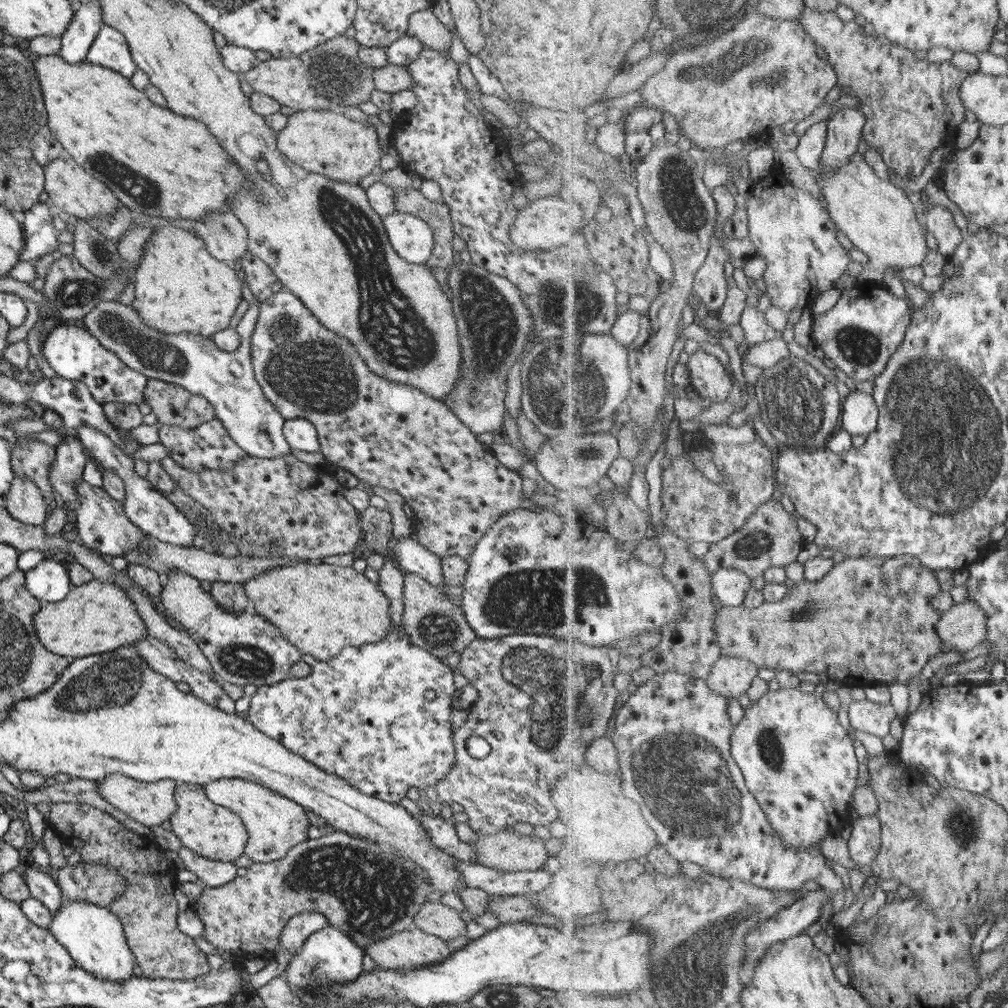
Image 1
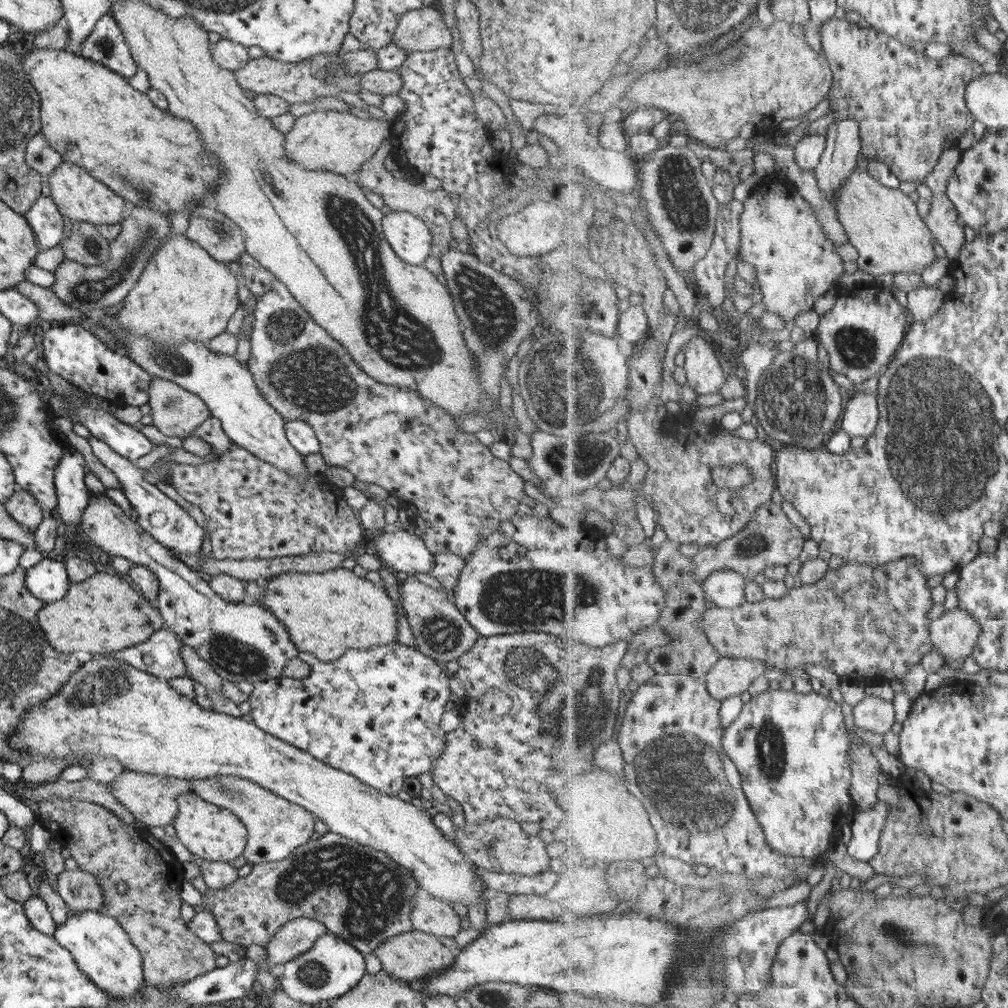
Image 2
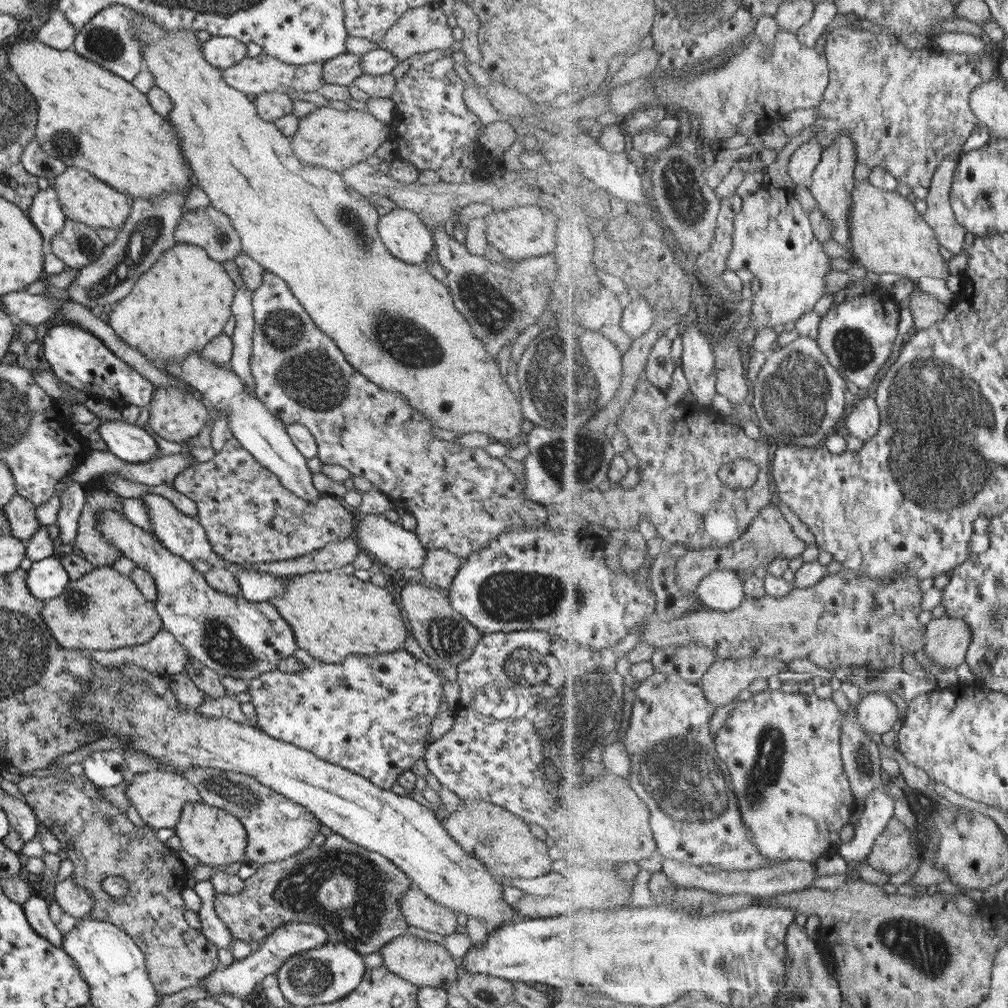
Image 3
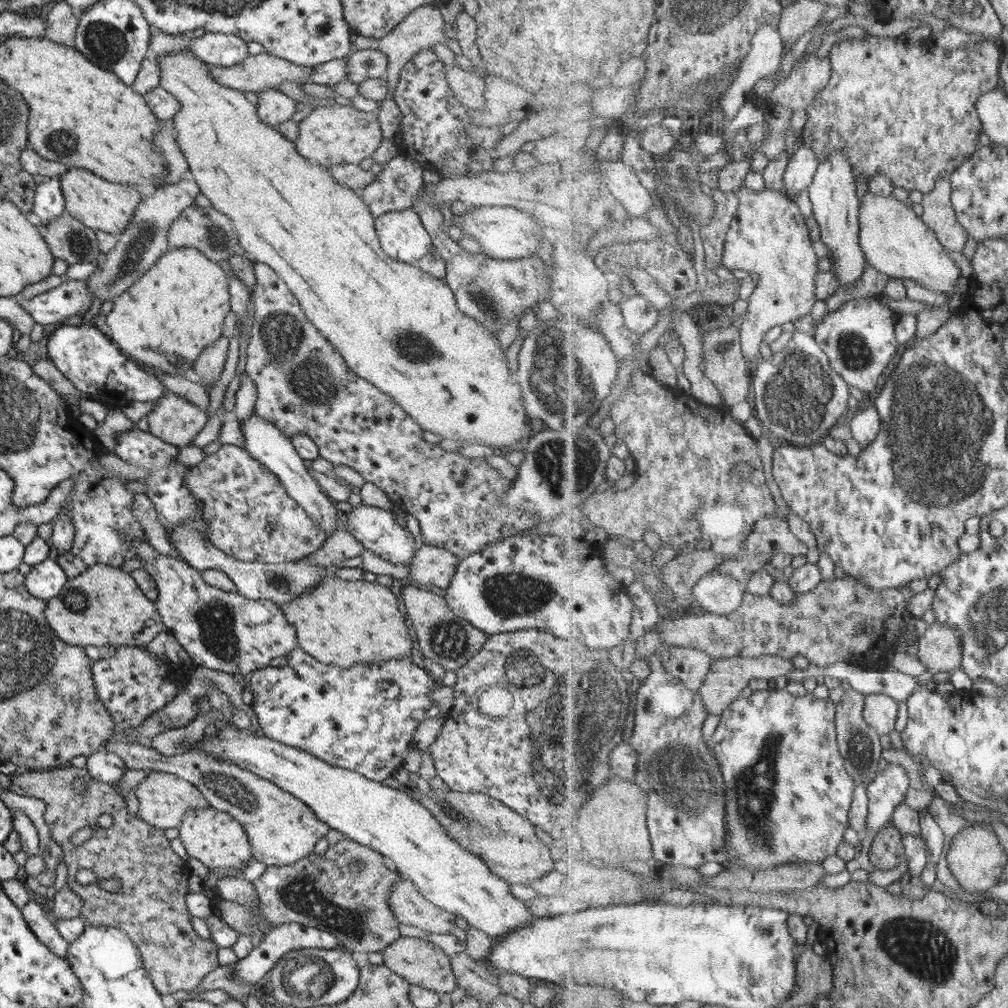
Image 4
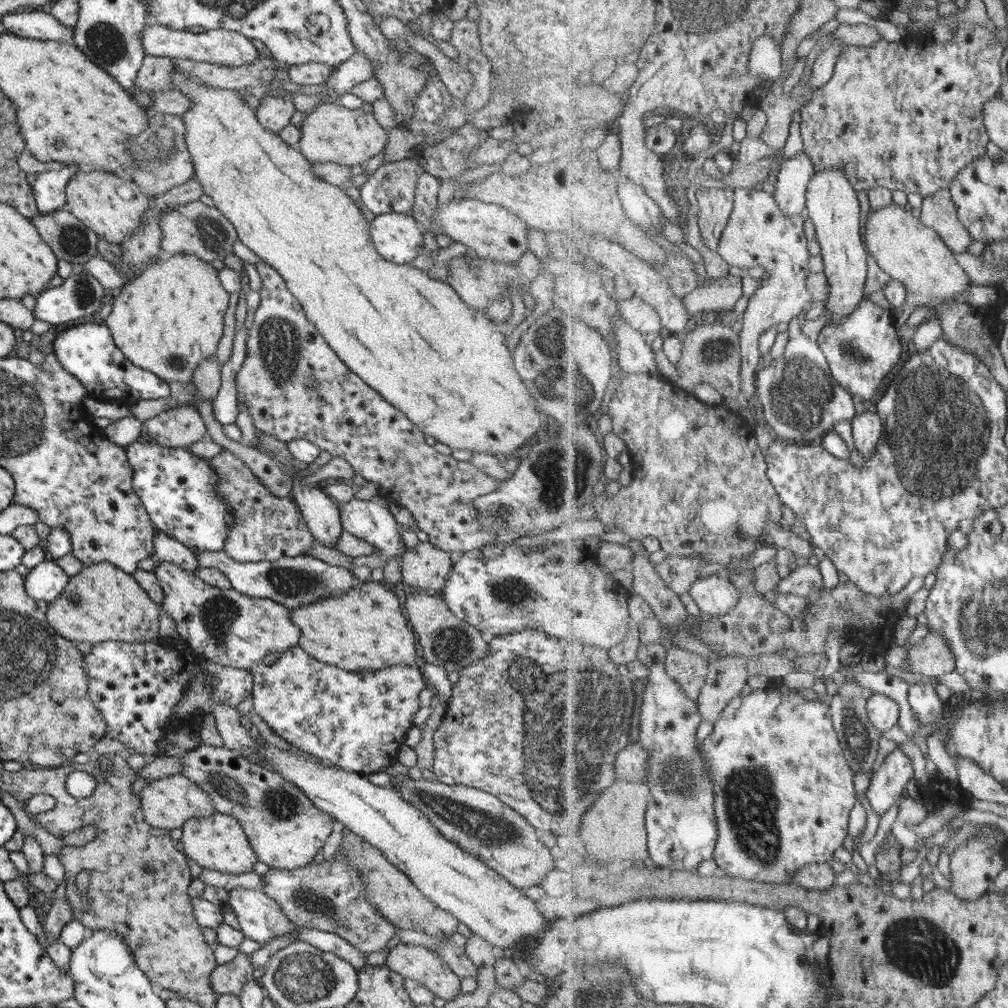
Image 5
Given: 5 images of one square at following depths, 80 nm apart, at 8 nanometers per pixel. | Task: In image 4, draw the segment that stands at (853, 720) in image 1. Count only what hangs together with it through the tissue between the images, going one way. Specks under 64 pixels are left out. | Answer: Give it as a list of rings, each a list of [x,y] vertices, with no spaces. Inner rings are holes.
[[[886,694],[866,695],[864,717],[871,728],[889,734],[895,728],[897,714],[899,714],[899,704],[891,696]]]

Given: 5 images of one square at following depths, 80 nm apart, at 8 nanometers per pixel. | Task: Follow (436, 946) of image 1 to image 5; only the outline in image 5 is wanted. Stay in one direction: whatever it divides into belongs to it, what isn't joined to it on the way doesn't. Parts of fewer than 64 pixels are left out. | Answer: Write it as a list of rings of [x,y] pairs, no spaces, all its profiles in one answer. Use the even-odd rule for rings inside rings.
[[[399,943],[385,955],[384,965],[389,970],[418,982],[435,997],[447,1002],[459,994],[460,978],[435,951]]]

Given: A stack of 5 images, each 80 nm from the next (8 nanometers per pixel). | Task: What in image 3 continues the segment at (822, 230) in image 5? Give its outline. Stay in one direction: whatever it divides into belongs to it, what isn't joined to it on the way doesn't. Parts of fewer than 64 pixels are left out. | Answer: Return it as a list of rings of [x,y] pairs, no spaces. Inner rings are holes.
[[[841,135],[837,137],[832,145],[829,145],[827,150],[823,152],[823,159],[817,165],[814,175],[812,176],[809,191],[817,200],[819,207],[824,212],[824,215],[832,222],[832,238],[835,242],[844,246],[851,247],[852,262],[855,262],[855,254],[852,248],[851,234],[851,207],[853,204],[853,190],[856,188],[855,183],[855,164],[858,163],[857,142],[851,135]]]

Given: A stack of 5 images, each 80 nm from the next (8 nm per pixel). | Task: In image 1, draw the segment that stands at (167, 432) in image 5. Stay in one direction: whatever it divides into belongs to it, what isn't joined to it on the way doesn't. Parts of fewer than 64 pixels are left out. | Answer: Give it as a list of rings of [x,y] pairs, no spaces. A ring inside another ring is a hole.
[[[148,379],[143,388],[144,403],[157,418],[157,424],[194,428],[215,418],[205,398],[191,394],[179,385]]]

